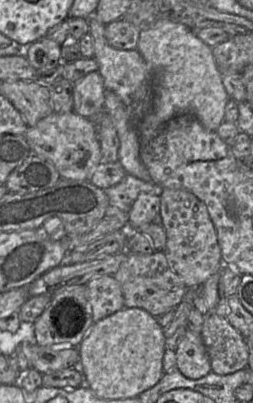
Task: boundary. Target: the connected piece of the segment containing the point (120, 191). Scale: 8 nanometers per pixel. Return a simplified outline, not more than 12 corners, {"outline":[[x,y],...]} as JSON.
{"outline":[[126,174],[104,191],[110,205],[127,211],[141,193],[162,188]]}

